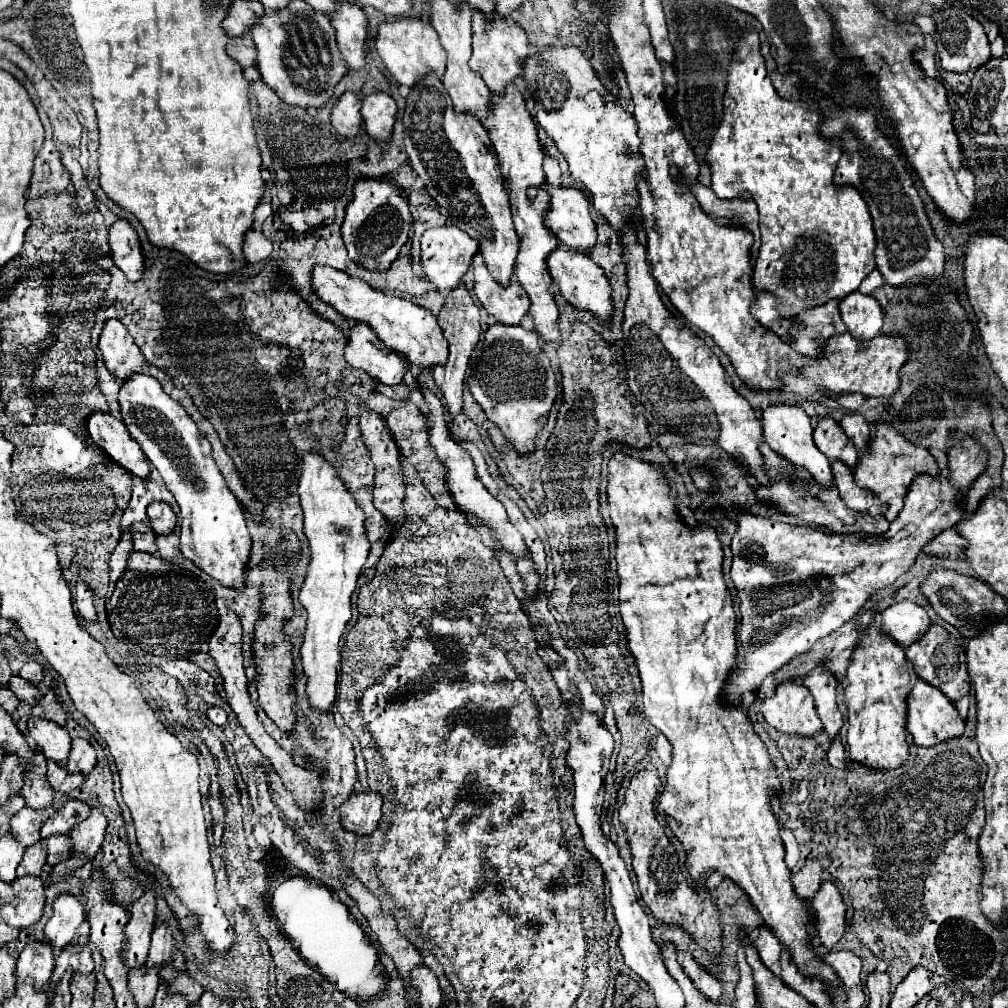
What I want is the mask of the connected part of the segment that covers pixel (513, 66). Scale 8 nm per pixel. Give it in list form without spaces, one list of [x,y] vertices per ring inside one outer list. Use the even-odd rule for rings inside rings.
[[[481,10],[473,12],[473,56],[469,60],[471,70],[479,72],[491,92],[501,94],[509,82],[523,74],[521,60],[529,56],[529,42],[525,30],[513,22],[503,18],[501,14],[493,12],[491,16],[483,14]]]

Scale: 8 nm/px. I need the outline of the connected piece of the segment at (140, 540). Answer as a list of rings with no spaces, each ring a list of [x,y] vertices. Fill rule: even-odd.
[[[137,522],[135,526],[131,526],[131,538],[133,538],[133,548],[141,550],[141,552],[149,552],[155,554],[157,546],[155,546],[155,534],[151,530],[149,522]]]

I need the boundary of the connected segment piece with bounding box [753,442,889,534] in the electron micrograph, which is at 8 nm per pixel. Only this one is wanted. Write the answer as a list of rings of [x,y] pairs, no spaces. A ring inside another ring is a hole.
[[[761,442],[759,452],[763,454],[763,472],[767,474],[767,478],[771,478],[771,486],[759,486],[759,482],[753,486],[755,496],[763,506],[769,506],[777,512],[783,512],[795,518],[805,516],[805,524],[815,524],[835,534],[853,534],[853,532],[883,534],[885,530],[889,530],[889,522],[883,516],[873,518],[869,514],[855,514],[855,510],[843,504],[835,486],[829,486],[827,490],[823,490],[823,486],[819,486],[815,478],[807,474],[807,470],[799,470],[799,466],[791,466],[787,460],[779,458],[779,454],[775,454],[775,450],[767,446],[767,442]]]

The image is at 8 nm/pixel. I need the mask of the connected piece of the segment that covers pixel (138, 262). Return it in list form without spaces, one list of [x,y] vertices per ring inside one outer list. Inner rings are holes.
[[[119,218],[109,228],[109,246],[111,246],[111,258],[117,268],[125,272],[129,280],[139,280],[143,276],[143,252],[137,238],[137,232],[133,226]]]

